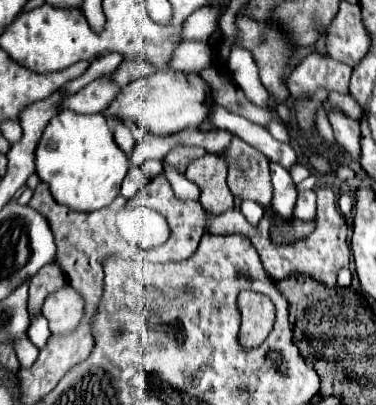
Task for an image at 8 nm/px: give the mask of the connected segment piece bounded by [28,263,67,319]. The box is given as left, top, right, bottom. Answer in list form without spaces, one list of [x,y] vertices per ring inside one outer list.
[[[49,263],[41,267],[29,281],[28,311],[30,319],[41,312],[43,299],[67,283],[67,275],[59,265]]]

